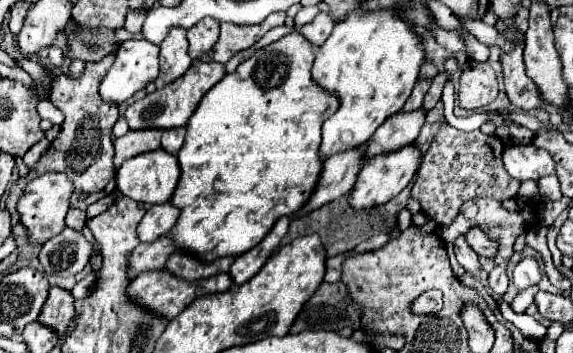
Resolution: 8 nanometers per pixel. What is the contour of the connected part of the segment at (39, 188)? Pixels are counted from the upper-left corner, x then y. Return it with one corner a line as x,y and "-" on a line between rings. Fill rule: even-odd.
54,171
44,173
26,185
22,197
16,203
16,209
20,215
20,223
26,227
30,245
44,245
48,239
52,239
64,231
64,227
66,227
64,219
70,209
72,193
74,193
74,183
68,179
66,173
54,173

